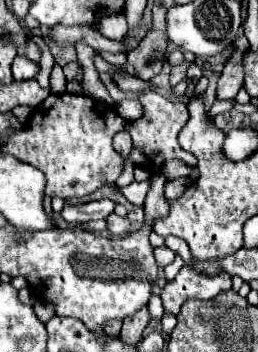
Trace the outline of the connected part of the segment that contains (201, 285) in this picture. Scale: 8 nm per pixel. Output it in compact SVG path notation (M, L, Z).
M187 267L179 271L175 281L167 283L161 291L163 307L165 311L177 315L181 305L187 299L213 299L221 291L232 288L232 278L229 275L215 275L215 277L205 277L199 275Z

